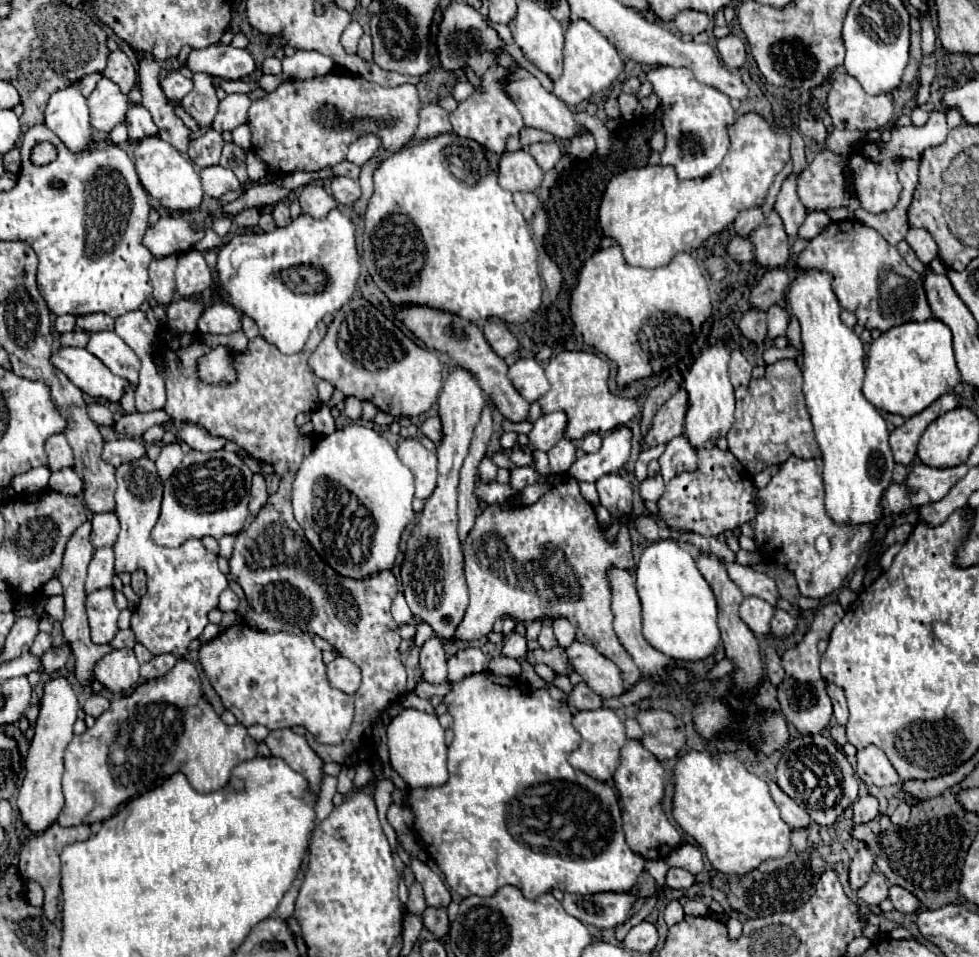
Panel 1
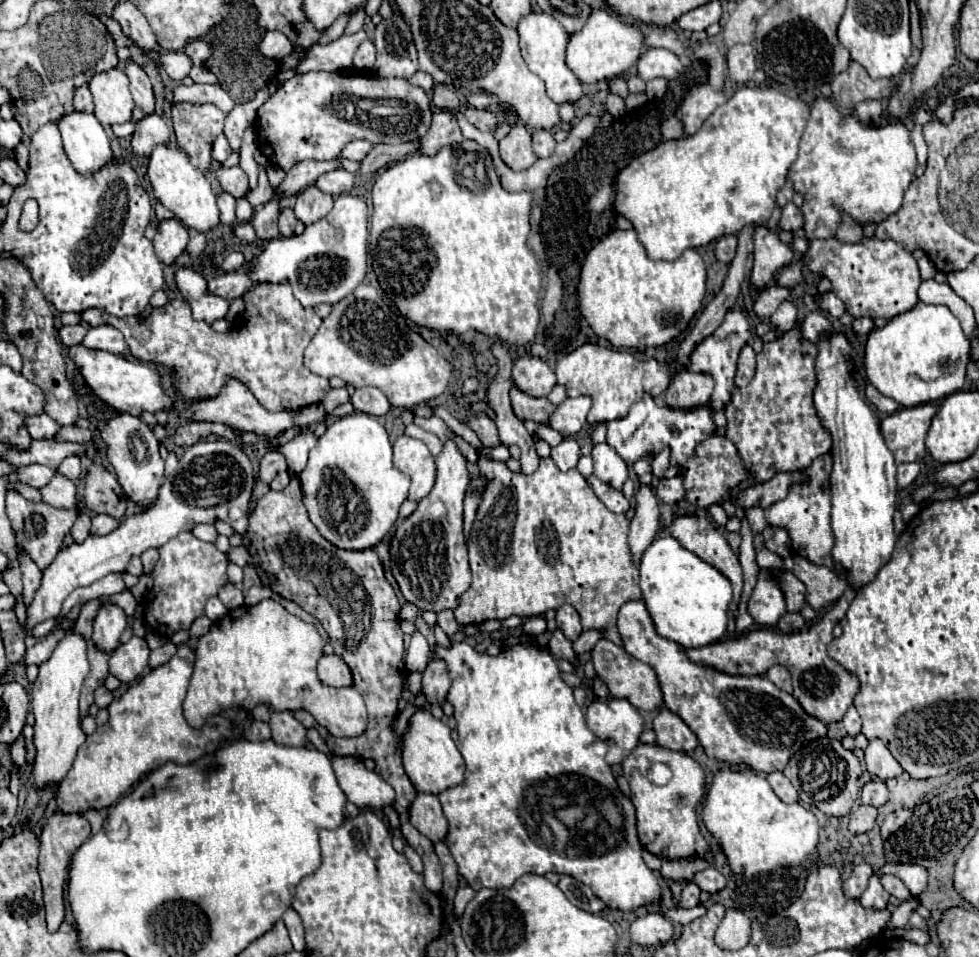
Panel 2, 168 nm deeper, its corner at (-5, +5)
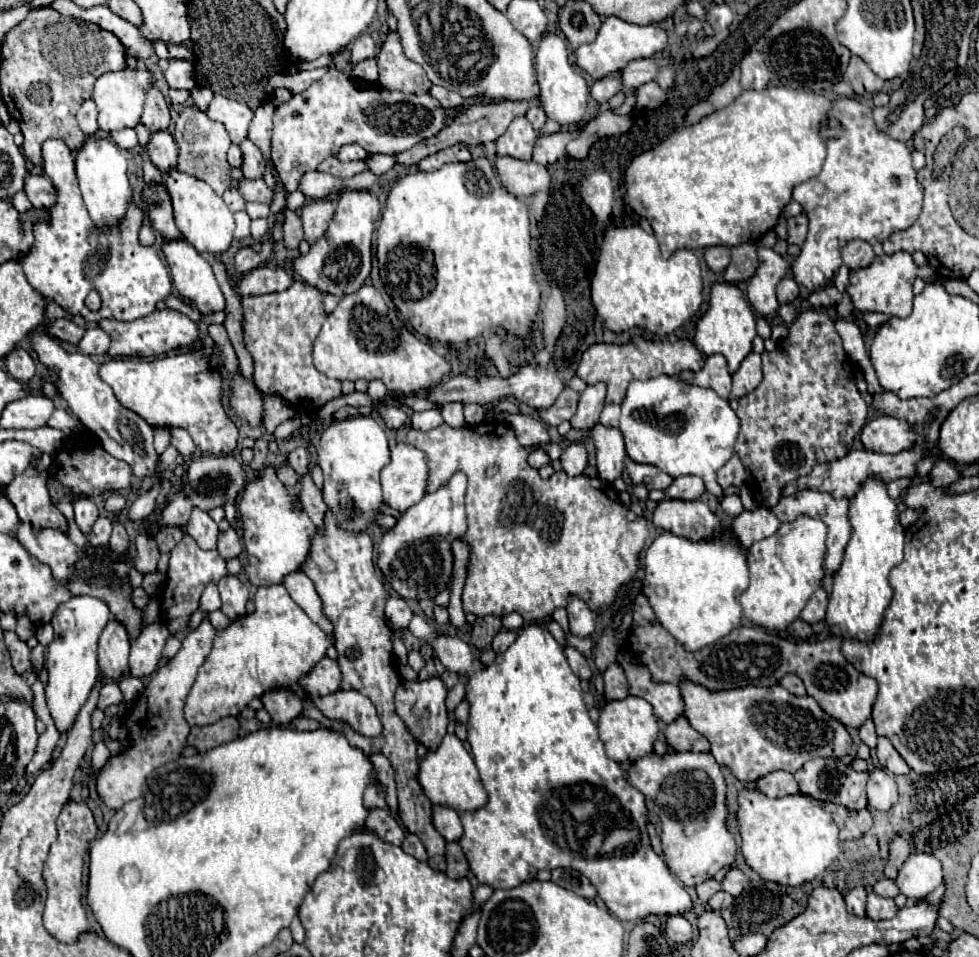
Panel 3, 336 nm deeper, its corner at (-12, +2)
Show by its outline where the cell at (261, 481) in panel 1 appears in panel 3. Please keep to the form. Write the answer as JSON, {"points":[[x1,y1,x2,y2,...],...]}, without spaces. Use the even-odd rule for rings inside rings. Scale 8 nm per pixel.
{"points":[[296,448,288,454,288,463,300,476,304,476,309,472,310,464,312,464,312,454,308,448]]}

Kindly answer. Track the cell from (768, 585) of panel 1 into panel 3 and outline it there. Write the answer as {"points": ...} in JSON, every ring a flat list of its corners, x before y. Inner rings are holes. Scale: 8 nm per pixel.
{"points":[[818,588,812,598,808,600,806,608,802,610,800,618,808,624,814,624,814,622,822,622,824,616,826,616,826,608,828,608,828,592,824,588]]}

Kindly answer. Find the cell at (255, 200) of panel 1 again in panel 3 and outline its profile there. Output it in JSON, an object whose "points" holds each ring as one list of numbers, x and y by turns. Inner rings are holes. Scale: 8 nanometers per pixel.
{"points":[[326,158,326,160,318,166,320,172,328,172,328,174,332,174,332,176,336,176,336,178,342,178,342,180,352,178,352,176,358,174,358,172,364,172,366,168,368,168,368,166,366,166,366,160,340,162,338,158]]}

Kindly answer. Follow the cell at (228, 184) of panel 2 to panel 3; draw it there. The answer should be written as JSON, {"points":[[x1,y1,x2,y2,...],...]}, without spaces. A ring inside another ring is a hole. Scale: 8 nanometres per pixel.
{"points":[[242,180,238,190,248,202,262,202,270,206,274,200,274,190,266,186,264,180]]}

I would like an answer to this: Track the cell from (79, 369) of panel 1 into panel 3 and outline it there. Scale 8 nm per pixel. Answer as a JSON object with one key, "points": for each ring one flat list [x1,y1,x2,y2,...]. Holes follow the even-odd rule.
{"points":[[196,348,154,360,112,358,100,366,100,378,112,386,118,402,136,412,150,426,184,428,194,444,212,456,226,456,236,448,238,428,222,406,222,374,210,366,214,350]]}

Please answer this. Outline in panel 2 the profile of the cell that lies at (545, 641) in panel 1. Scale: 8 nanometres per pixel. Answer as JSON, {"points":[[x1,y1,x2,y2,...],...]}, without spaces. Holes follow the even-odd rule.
{"points":[[555,629,555,631,551,633,549,649,551,649,553,655,557,655,557,657,561,657,561,659,567,659,567,661,573,661,573,659,575,659,575,653,573,653,573,649,571,649,571,641,569,641,559,629]]}

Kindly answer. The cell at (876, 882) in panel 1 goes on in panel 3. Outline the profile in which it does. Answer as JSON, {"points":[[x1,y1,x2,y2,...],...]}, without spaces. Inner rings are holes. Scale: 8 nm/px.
{"points":[[868,894,868,904,866,904,866,916,872,920,888,920,894,918,898,912,898,906,894,904,892,898,880,898,876,894]]}

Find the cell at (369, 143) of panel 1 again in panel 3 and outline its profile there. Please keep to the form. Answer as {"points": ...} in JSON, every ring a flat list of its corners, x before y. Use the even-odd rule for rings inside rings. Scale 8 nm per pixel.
{"points":[[350,144,350,146,340,148,340,152,338,152,336,158,338,158,338,160,344,160,344,162,348,162,348,160,366,160,368,154,366,154,366,150,364,150,362,146]]}

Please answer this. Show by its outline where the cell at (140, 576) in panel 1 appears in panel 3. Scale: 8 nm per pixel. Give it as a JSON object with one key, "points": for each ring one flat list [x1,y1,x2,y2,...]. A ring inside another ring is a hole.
{"points":[[162,528,154,538,158,542,160,552,164,554,164,552,170,552,182,540,182,536,184,536,182,528]]}

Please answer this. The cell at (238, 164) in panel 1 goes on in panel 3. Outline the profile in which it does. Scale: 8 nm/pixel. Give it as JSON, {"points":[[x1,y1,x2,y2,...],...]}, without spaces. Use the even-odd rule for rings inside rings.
{"points":[[258,218,258,220,252,220,252,238,254,240,264,240,268,232,268,220,266,218]]}

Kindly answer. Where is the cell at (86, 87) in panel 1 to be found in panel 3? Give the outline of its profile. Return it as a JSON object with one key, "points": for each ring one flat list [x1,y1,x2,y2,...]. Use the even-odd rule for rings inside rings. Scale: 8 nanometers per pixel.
{"points":[[84,100,84,104,80,106,80,110,76,112,76,120,78,120,78,126,80,130,86,134,86,136,94,136,98,132,98,124,96,124,96,104,94,100]]}

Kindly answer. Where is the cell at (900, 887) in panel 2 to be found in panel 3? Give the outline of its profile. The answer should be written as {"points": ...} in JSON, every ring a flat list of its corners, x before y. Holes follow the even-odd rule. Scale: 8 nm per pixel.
{"points":[[882,878,882,880,878,880,876,884,874,884,874,888,872,888,878,896,882,896,882,898,896,898,898,896,898,886,894,884,894,880,888,880,888,878]]}

